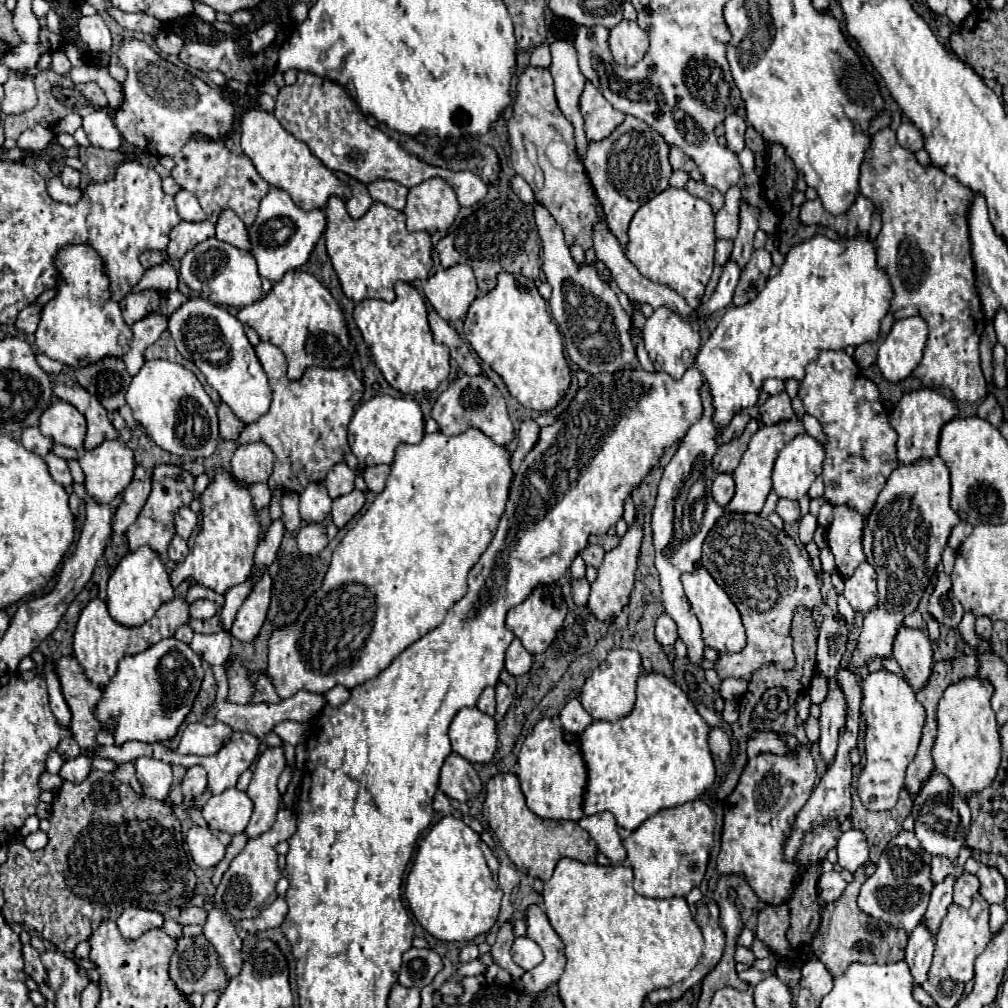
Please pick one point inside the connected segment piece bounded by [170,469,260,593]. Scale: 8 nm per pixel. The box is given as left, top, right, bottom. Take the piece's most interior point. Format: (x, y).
(223, 554)

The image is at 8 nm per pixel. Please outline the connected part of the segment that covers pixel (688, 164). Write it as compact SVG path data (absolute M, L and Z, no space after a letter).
M672 147L672 151L670 151L670 163L672 163L674 169L688 173L694 181L702 181L702 175L700 175L698 167L696 167L696 165L692 163L692 159L688 159L678 147Z

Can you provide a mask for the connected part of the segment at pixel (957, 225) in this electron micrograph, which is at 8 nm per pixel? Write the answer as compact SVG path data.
M890 129L878 131L872 137L872 147L868 149L866 163L860 175L860 193L870 199L882 215L882 229L874 241L878 267L886 271L894 297L890 301L890 313L896 319L906 315L918 315L928 323L930 337L926 343L924 357L914 371L914 377L922 381L924 387L944 387L950 389L956 401L976 403L986 395L986 381L980 369L980 333L984 331L984 311L974 283L974 263L970 257L970 233L968 233L968 207L972 201L972 191L964 187L956 177L946 175L934 165L922 167L914 153L900 147L896 133Z

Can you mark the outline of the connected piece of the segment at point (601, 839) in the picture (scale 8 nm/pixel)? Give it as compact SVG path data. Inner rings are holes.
M610 811L582 817L578 823L580 823L580 827L584 827L590 833L590 837L598 845L598 851L602 851L610 859L610 863L616 865L626 859L626 851L618 837L618 825Z

